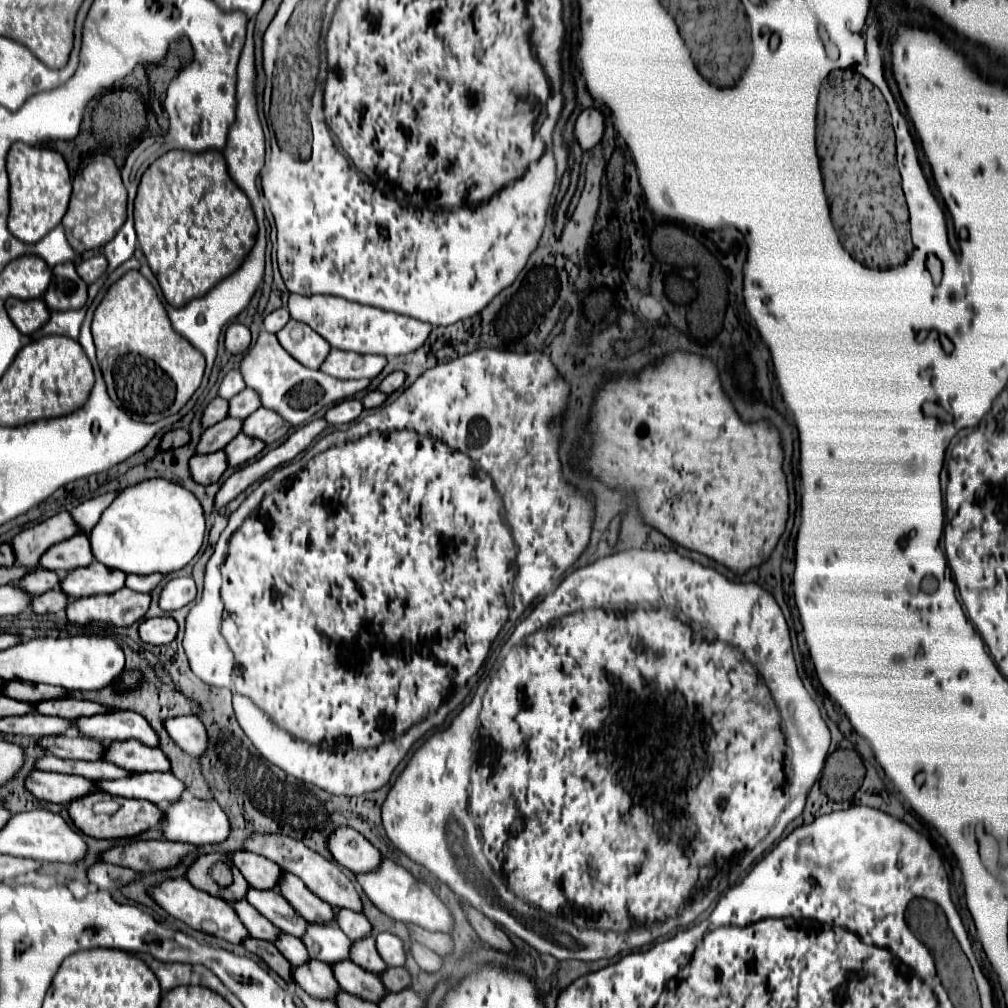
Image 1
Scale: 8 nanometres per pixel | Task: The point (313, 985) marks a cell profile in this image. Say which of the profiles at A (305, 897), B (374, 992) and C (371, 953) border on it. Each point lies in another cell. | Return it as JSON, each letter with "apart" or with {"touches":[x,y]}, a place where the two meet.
{"A":"apart","B":{"touches":[336,978]},"C":"apart"}

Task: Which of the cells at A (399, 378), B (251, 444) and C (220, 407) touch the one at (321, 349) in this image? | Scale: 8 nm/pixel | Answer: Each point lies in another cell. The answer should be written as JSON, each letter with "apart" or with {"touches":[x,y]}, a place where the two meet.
{"A":"apart","B":"apart","C":"apart"}

